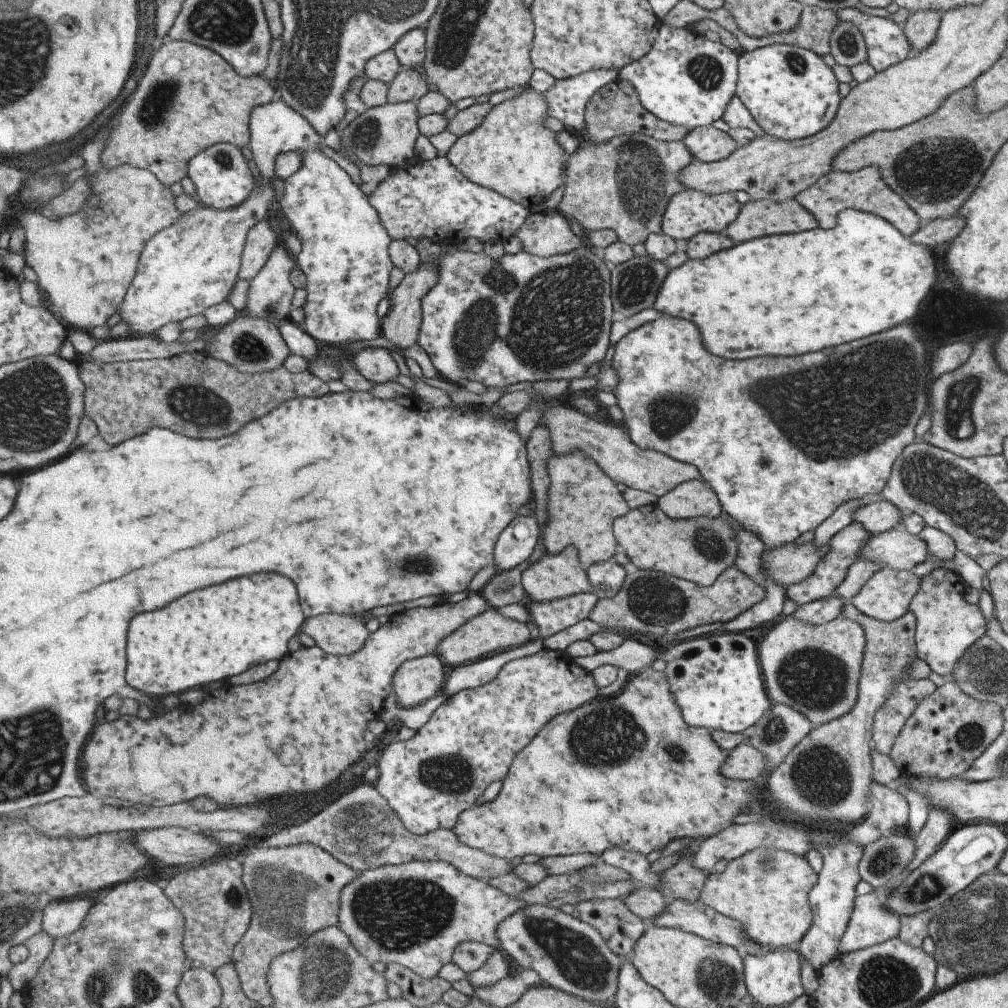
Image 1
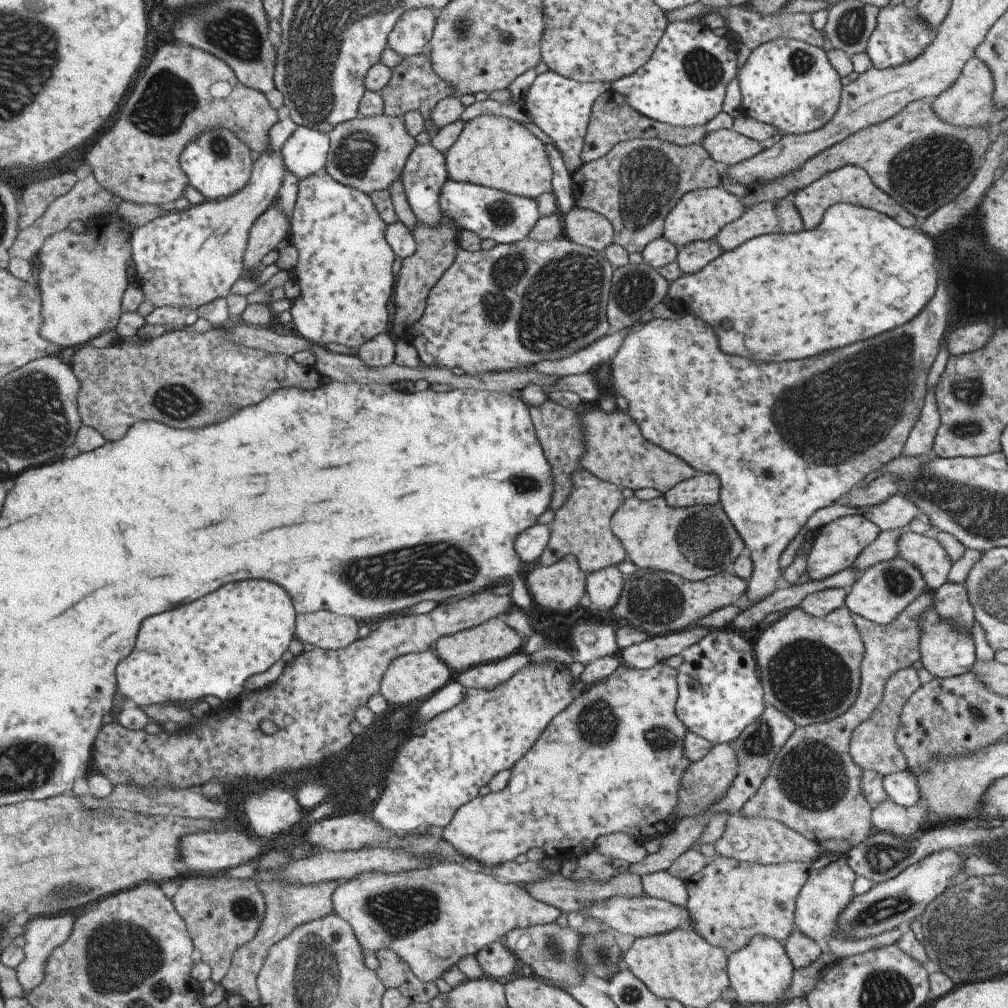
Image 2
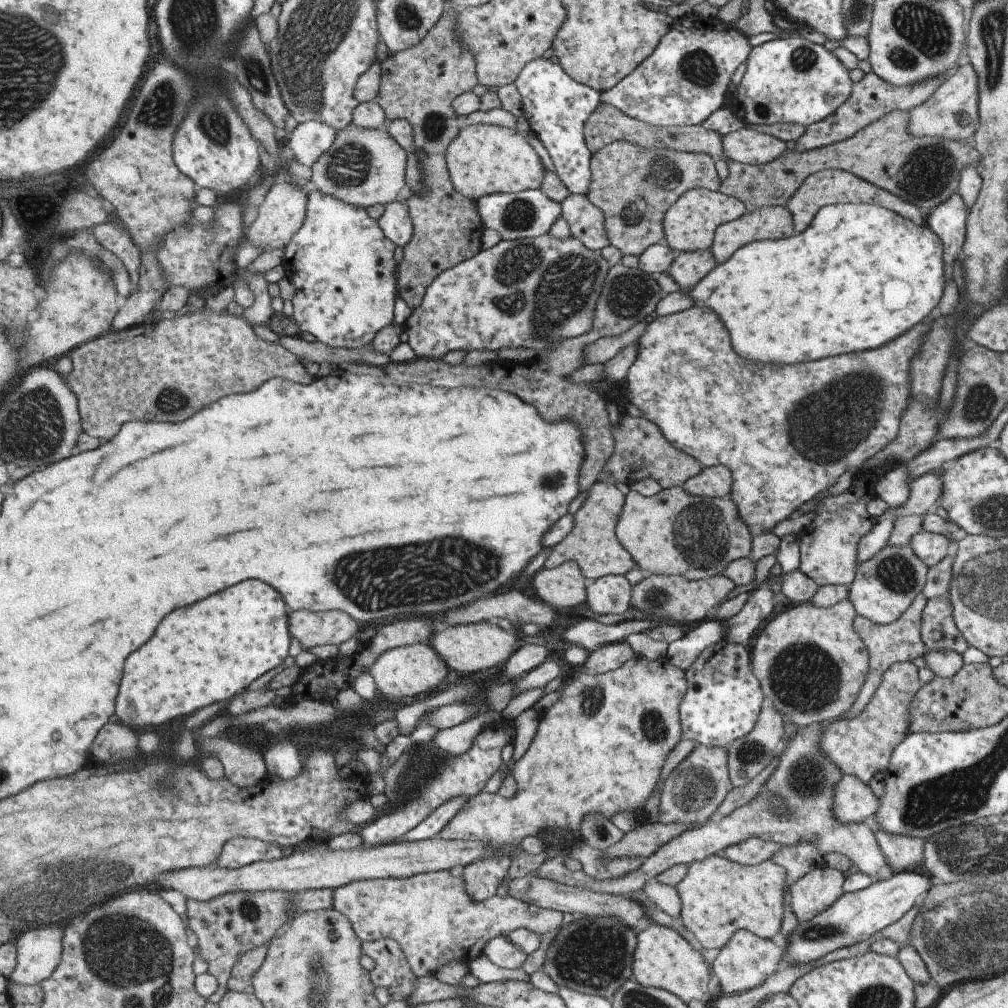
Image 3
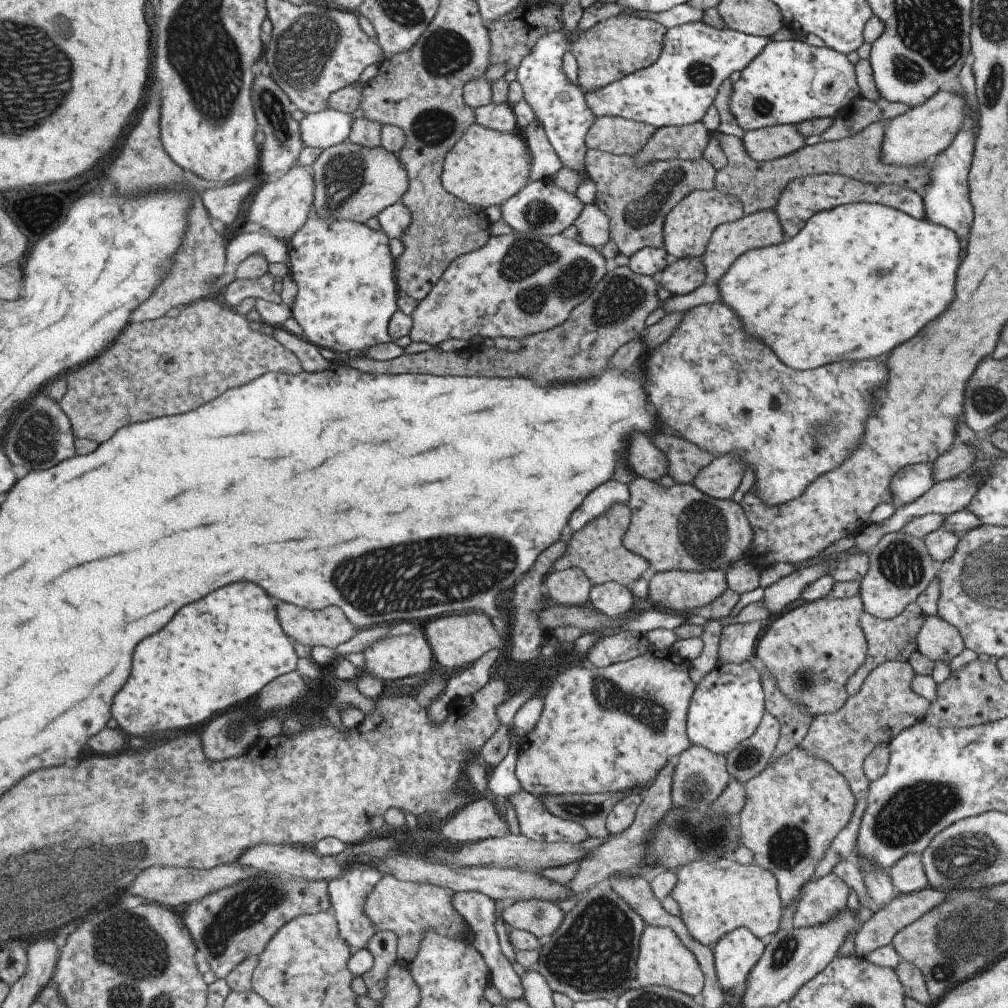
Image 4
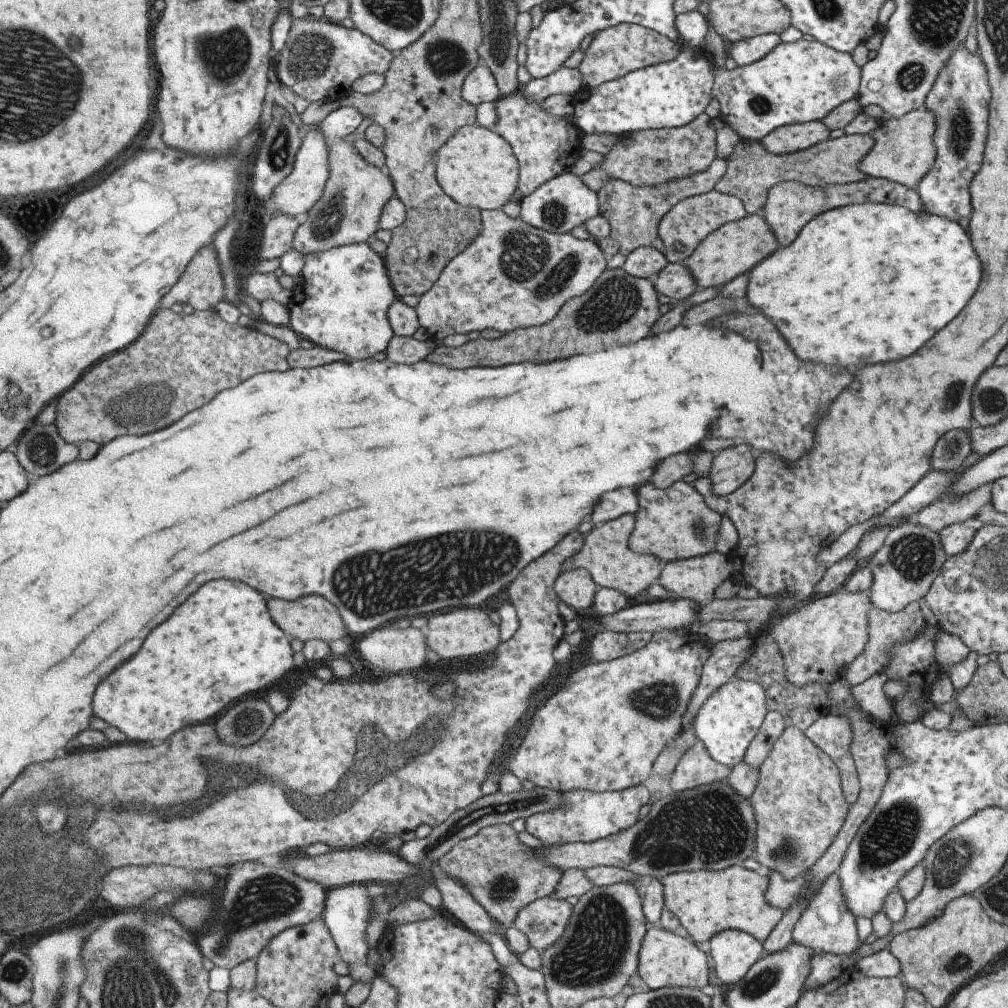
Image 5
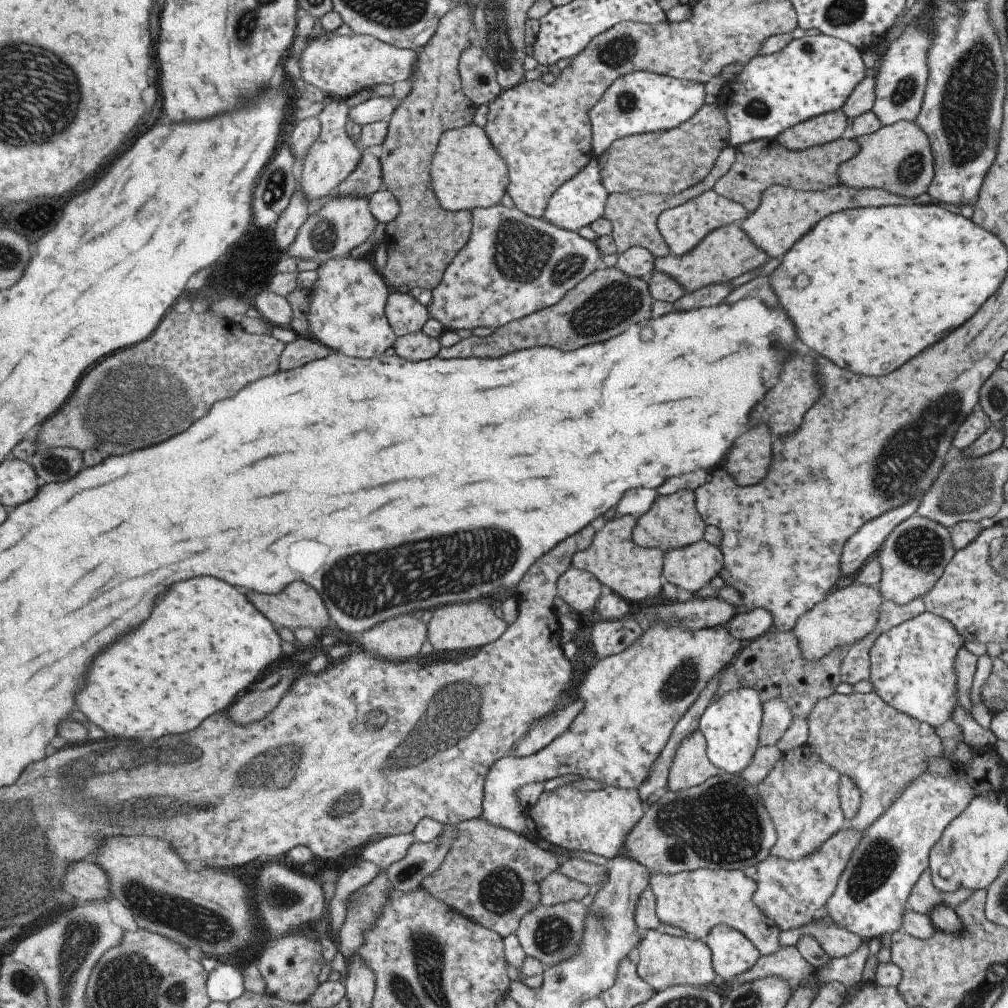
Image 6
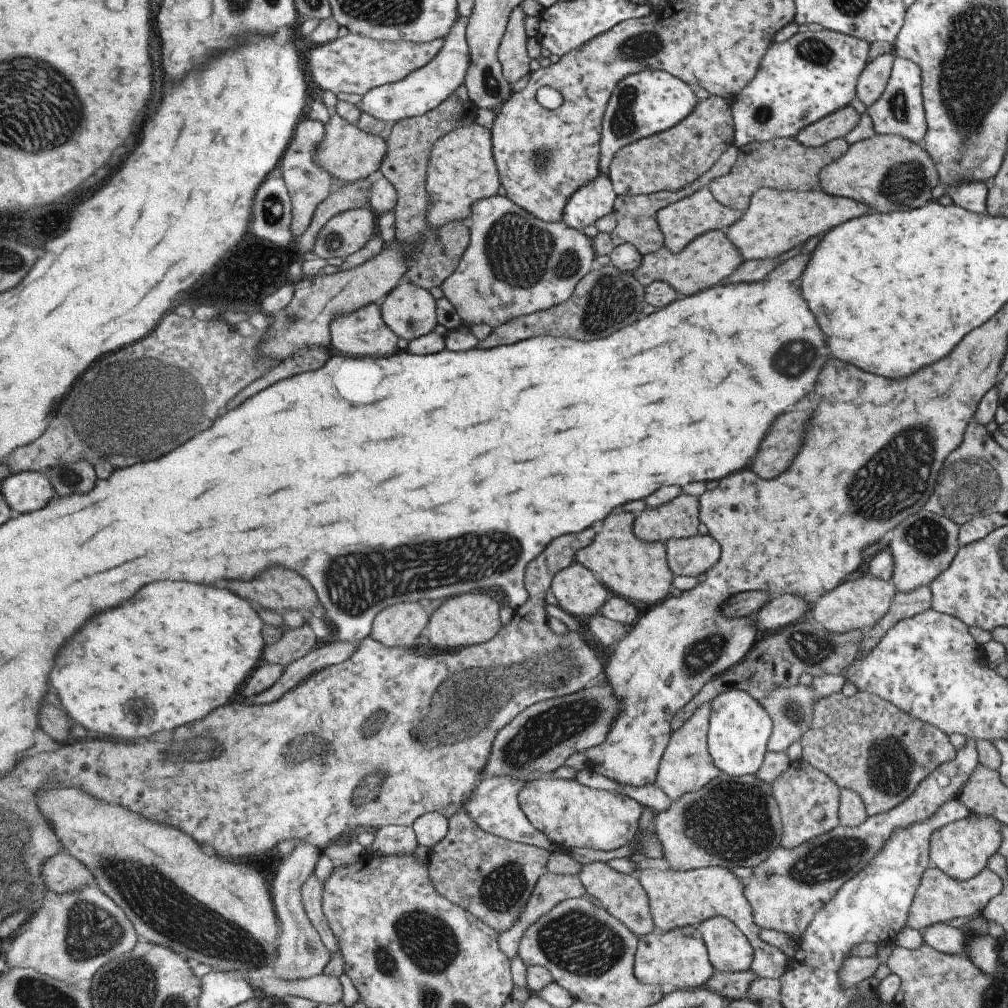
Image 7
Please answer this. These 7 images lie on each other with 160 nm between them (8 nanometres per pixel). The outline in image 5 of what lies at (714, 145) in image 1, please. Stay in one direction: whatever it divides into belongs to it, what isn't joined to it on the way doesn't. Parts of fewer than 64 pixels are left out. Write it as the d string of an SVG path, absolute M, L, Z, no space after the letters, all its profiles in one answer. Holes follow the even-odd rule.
M817 120L775 128L760 142L767 153L779 155L805 150L829 139L829 128Z

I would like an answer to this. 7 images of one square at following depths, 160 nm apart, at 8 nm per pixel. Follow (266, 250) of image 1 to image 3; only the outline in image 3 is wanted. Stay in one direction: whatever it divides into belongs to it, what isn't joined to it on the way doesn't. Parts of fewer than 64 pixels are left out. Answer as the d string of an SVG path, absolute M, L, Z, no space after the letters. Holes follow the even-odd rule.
M275 183L257 206L256 219L247 228L247 238L259 249L285 249L303 226L308 214L308 193L293 183Z

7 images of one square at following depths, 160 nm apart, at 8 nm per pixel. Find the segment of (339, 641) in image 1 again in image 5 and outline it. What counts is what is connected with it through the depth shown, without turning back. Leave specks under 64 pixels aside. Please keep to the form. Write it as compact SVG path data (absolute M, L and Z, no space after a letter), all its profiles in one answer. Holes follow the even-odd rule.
M307 596L305 600L295 601L271 598L268 610L279 628L283 629L284 632L289 632L290 636L299 639L303 643L307 640L347 641L350 636L337 606L333 602L329 602L327 598L323 598L323 596Z

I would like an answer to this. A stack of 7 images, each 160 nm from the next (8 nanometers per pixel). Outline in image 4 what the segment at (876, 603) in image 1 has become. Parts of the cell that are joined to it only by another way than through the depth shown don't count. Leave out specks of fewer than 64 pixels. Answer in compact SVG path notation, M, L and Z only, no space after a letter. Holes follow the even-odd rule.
M901 531L885 533L870 548L867 556L868 571L859 581L858 597L864 612L881 620L896 617L907 604L916 600L937 574L937 565L926 551L923 540Z

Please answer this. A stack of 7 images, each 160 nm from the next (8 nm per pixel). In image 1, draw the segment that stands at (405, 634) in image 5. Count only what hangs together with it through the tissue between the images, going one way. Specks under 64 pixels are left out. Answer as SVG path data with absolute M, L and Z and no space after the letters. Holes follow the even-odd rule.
M437 653L407 660L397 670L393 690L402 707L424 704L441 693L445 685L445 664Z

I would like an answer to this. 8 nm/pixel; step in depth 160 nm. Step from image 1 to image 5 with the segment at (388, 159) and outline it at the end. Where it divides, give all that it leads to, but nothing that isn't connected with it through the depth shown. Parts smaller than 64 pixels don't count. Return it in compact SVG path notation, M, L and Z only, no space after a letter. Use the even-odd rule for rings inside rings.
M344 138L336 140L329 154L329 166L331 178L325 188L325 196L303 218L293 242L292 249L305 256L374 239L375 232L380 229L383 208L396 196L388 173L369 164L353 142Z

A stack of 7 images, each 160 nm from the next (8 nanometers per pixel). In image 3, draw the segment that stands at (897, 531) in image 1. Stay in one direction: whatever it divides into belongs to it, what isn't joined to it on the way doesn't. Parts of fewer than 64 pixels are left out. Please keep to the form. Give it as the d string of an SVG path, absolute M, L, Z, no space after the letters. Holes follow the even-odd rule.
M919 531L908 540L909 548L923 564L929 568L937 564L949 552L949 540L937 533Z

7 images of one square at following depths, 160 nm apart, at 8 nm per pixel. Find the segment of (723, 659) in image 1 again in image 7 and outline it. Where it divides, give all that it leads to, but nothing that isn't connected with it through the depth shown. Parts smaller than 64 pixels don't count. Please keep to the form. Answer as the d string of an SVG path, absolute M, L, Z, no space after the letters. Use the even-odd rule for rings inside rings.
M729 690L713 698L706 734L707 751L713 765L731 777L755 775L766 754L772 723L767 712L743 690Z

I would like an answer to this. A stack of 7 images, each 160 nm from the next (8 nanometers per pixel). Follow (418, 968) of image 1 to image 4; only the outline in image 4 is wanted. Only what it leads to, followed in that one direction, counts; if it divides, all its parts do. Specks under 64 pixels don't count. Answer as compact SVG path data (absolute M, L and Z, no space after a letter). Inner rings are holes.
M395 876L384 878L373 888L365 902L365 912L377 931L392 931L398 937L398 961L408 968L408 963L415 960L421 940L429 930L437 930L441 936L449 936L453 940L464 940L468 923L453 906L455 892L451 888L433 886L433 884L405 882ZM534 899L507 903L502 918L508 930L527 930L544 940L559 930L566 914L553 900Z

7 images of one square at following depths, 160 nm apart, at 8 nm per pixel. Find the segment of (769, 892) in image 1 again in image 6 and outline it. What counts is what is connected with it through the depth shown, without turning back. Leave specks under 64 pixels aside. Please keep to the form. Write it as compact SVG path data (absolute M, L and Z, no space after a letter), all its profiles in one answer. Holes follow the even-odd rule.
M696 869L669 875L654 873L649 880L649 890L655 898L655 914L660 926L677 927L704 941L707 932L715 924L727 924L745 936L759 956L769 956L779 950L779 930L751 902L754 889L754 880L739 870Z

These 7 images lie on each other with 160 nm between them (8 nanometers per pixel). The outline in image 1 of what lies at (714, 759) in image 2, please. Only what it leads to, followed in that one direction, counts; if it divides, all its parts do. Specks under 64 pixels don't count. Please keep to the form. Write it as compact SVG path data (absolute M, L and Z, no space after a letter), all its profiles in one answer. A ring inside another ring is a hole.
M749 744L735 746L735 748L728 753L729 756L727 756L727 760L725 760L725 762L721 764L721 768L719 768L719 772L721 772L725 778L729 778L731 781L753 781L759 776L759 780L761 782L764 781L761 779L761 770L763 770L763 766L765 766L765 758L763 758L763 754L759 754L759 752L751 748Z

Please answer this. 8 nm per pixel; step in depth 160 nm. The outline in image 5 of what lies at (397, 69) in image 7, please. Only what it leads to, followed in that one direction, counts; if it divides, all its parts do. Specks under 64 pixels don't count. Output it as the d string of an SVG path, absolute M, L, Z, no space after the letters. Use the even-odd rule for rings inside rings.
M311 16L292 18L286 45L276 62L276 74L280 83L284 83L301 98L305 97L312 102L336 101L344 99L351 92L353 82L361 76L374 73L385 77L396 56L397 54L390 52L385 46L378 44L371 36L364 34L361 30L345 28L345 26L333 24L333 22L327 22L325 16L320 19Z

